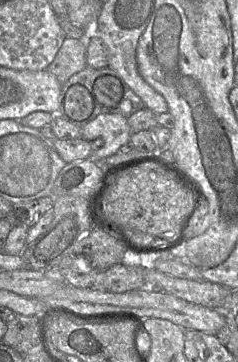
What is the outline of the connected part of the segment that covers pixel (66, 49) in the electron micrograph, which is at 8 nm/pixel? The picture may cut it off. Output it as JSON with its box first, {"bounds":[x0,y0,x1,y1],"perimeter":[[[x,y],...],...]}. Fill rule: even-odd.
{"bounds":[47,37,86,84],"perimeter":[[[65,37],[47,70],[52,73],[61,84],[64,84],[72,75],[81,71],[86,66],[85,40]]]}

